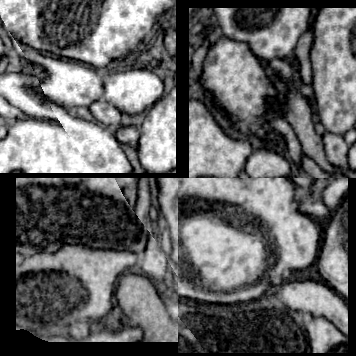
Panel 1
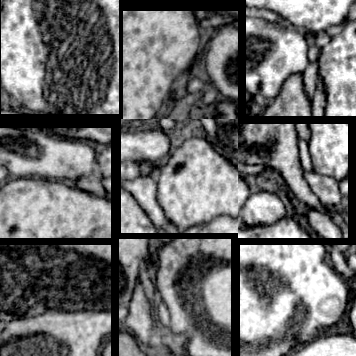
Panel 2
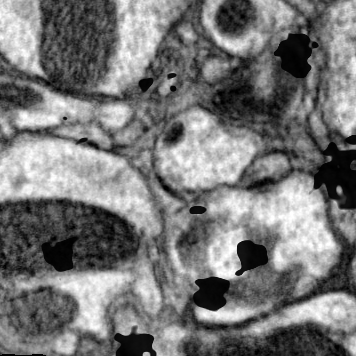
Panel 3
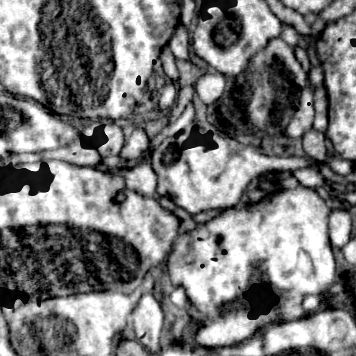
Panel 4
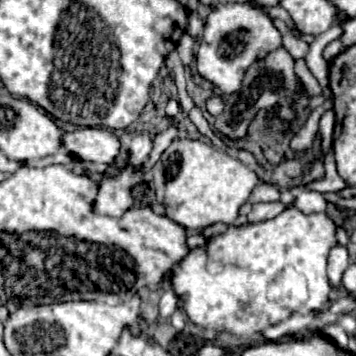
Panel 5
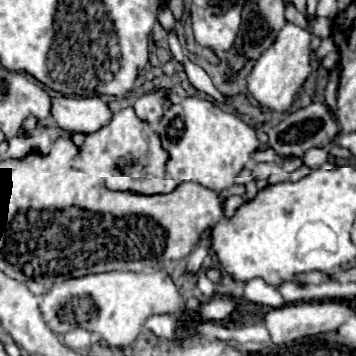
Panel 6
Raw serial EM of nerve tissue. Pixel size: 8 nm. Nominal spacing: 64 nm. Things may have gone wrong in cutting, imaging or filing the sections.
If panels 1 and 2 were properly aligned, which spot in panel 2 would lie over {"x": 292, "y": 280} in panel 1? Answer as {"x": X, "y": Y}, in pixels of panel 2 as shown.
{"x": 322, "y": 337}

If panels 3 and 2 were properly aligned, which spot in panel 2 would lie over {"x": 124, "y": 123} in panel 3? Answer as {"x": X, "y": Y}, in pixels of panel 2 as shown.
{"x": 128, "y": 156}

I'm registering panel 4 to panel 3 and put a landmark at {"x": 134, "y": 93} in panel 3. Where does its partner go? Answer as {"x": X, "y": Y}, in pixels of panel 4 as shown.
{"x": 130, "y": 114}

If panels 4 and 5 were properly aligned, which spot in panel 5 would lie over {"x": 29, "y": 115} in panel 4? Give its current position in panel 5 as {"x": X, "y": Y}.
{"x": 32, "y": 117}

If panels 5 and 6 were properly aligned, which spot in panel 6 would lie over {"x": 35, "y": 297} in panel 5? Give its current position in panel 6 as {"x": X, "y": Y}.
{"x": 63, "y": 269}

